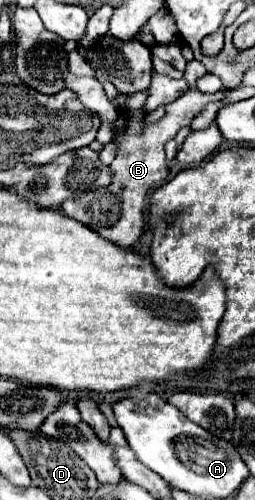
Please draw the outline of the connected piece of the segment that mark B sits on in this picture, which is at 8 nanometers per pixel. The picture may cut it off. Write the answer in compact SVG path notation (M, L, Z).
M71 71L65 73L65 87L75 91L79 101L93 113L99 115L101 123L109 123L113 129L113 143L117 145L117 157L109 165L111 173L111 185L107 187L97 187L87 193L83 193L77 199L67 199L63 201L61 209L67 217L77 219L79 223L87 225L101 237L107 237L119 247L131 247L143 233L143 209L145 209L145 199L147 193L157 185L167 179L167 161L165 161L165 143L173 139L179 131L181 125L191 123L191 117L195 117L207 103L211 101L221 101L225 97L225 89L213 95L199 93L197 89L187 91L183 97L177 101L169 103L165 109L165 117L159 119L157 123L147 123L143 119L131 117L127 111L115 111L115 105L105 97L103 85L95 77L77 77Z

